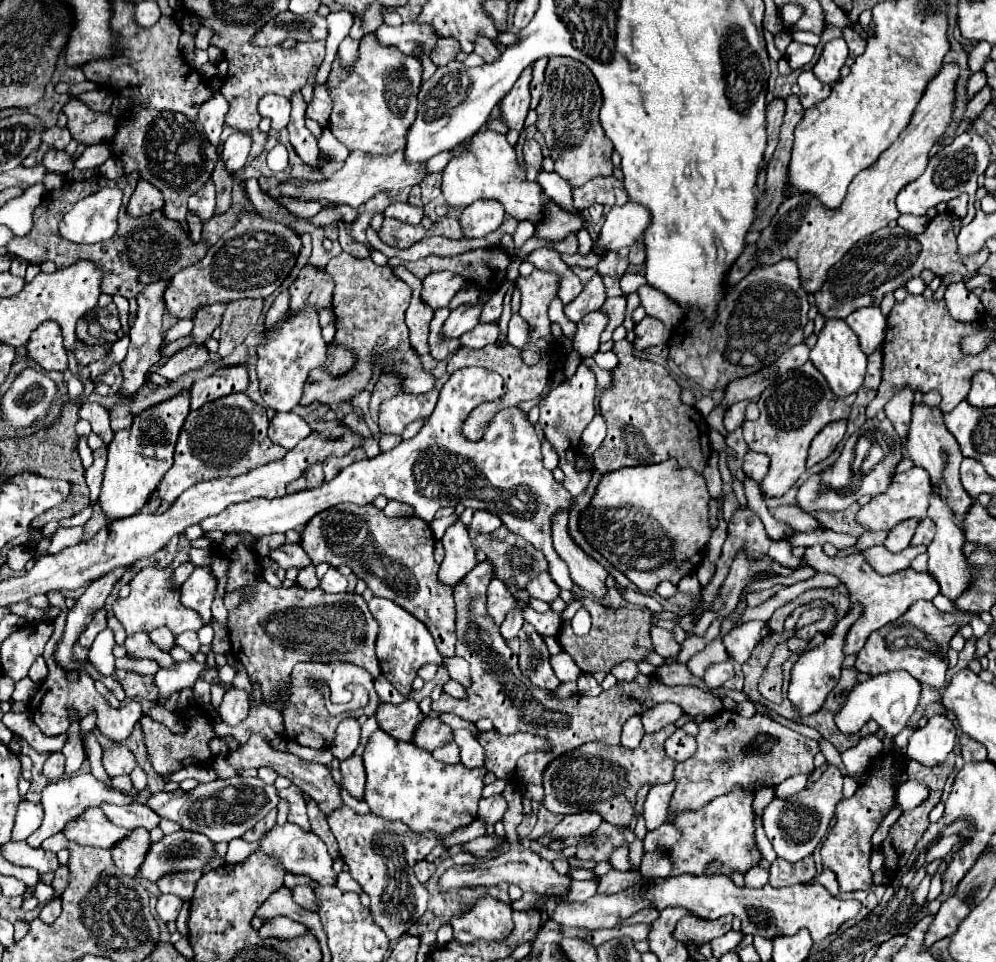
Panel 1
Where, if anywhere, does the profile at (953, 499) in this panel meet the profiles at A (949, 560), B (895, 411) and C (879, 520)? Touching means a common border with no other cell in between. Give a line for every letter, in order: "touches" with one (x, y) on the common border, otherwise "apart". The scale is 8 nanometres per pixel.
A: touches (949, 507)
B: touches (908, 430)
C: touches (926, 471)

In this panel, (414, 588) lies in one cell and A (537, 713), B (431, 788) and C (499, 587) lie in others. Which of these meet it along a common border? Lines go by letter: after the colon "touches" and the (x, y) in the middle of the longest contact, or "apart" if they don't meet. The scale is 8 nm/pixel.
A: touches (455, 620)
B: apart
C: apart

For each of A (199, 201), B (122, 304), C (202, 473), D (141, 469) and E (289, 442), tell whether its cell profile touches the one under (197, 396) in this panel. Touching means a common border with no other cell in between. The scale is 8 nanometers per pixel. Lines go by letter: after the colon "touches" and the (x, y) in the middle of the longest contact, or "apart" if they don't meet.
A: apart
B: apart
C: touches (217, 399)
D: touches (189, 399)
E: apart

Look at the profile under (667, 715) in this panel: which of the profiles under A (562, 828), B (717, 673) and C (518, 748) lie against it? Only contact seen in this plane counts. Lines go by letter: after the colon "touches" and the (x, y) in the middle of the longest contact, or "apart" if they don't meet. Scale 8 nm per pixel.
A: apart
B: apart
C: apart

